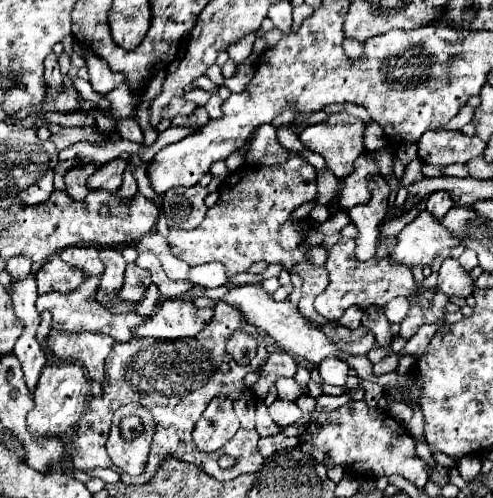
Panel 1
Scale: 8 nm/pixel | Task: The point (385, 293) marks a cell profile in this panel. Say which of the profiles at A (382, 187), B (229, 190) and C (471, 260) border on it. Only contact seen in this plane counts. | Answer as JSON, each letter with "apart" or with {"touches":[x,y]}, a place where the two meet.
{"A":{"touches":[354,254]},"B":{"touches":[320,294]},"C":"apart"}

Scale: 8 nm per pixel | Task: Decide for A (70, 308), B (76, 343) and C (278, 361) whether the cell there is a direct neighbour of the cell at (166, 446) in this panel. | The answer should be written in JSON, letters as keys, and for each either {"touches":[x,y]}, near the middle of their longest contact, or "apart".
{"A":{"touches":[126,341]},"B":{"touches":[105,363]},"C":{"touches":[264,360]}}

